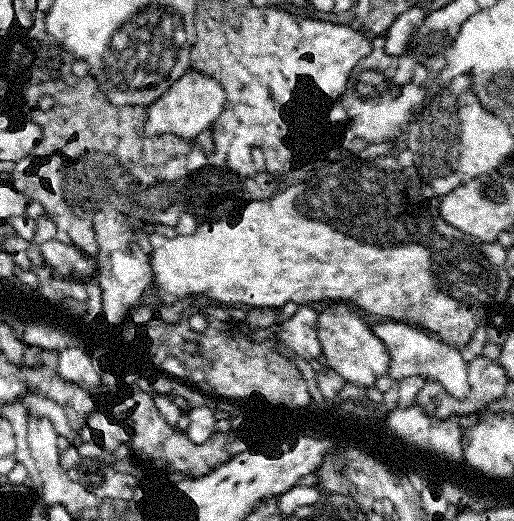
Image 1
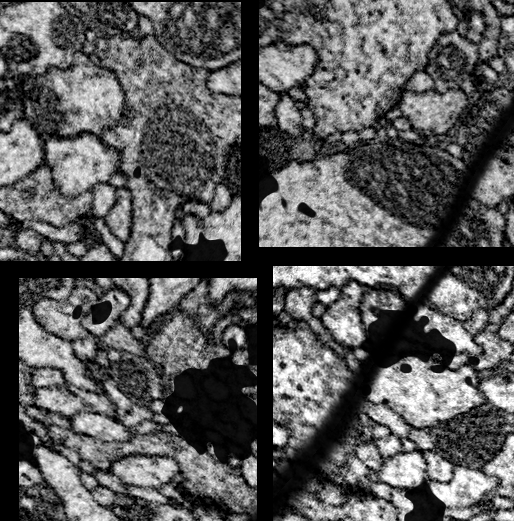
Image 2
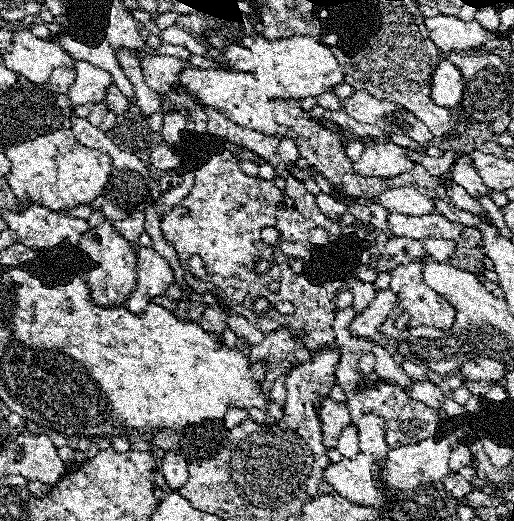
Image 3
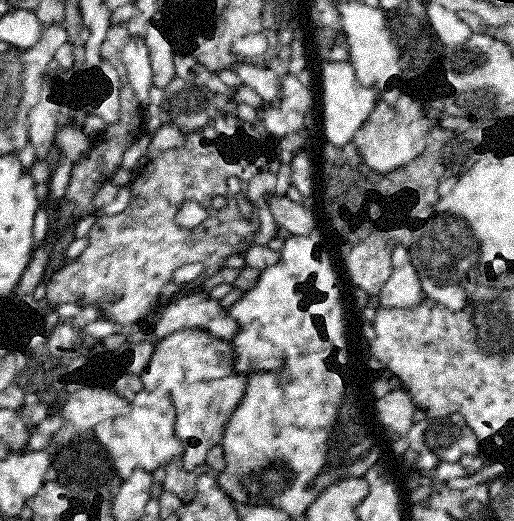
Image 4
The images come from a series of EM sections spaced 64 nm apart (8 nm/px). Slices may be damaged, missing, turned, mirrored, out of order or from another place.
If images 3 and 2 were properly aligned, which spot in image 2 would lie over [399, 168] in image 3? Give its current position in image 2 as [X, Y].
[127, 463]

